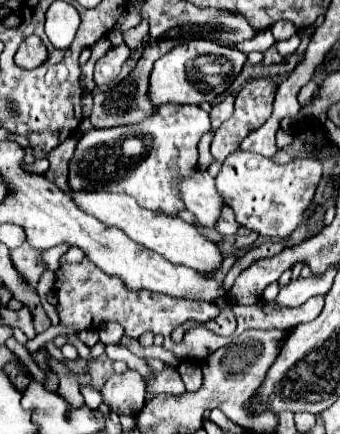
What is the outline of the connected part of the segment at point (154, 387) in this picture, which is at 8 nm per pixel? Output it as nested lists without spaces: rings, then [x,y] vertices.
[[[168,367],[168,369],[162,371],[162,373],[154,371],[154,379],[152,379],[150,383],[146,383],[146,393],[148,393],[148,397],[152,397],[152,395],[156,395],[156,393],[180,395],[180,393],[184,393],[184,391],[186,391],[186,389],[184,389],[184,383],[182,383],[178,371],[172,369],[172,367]]]

